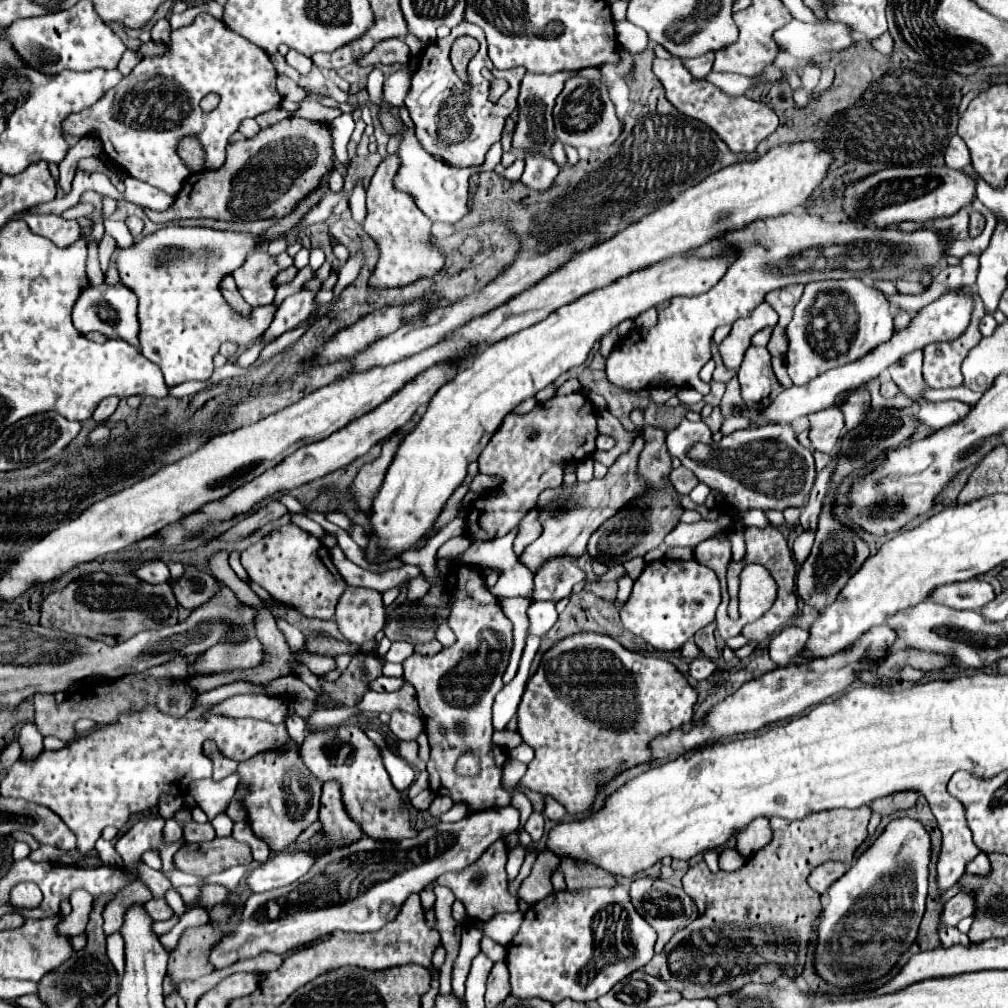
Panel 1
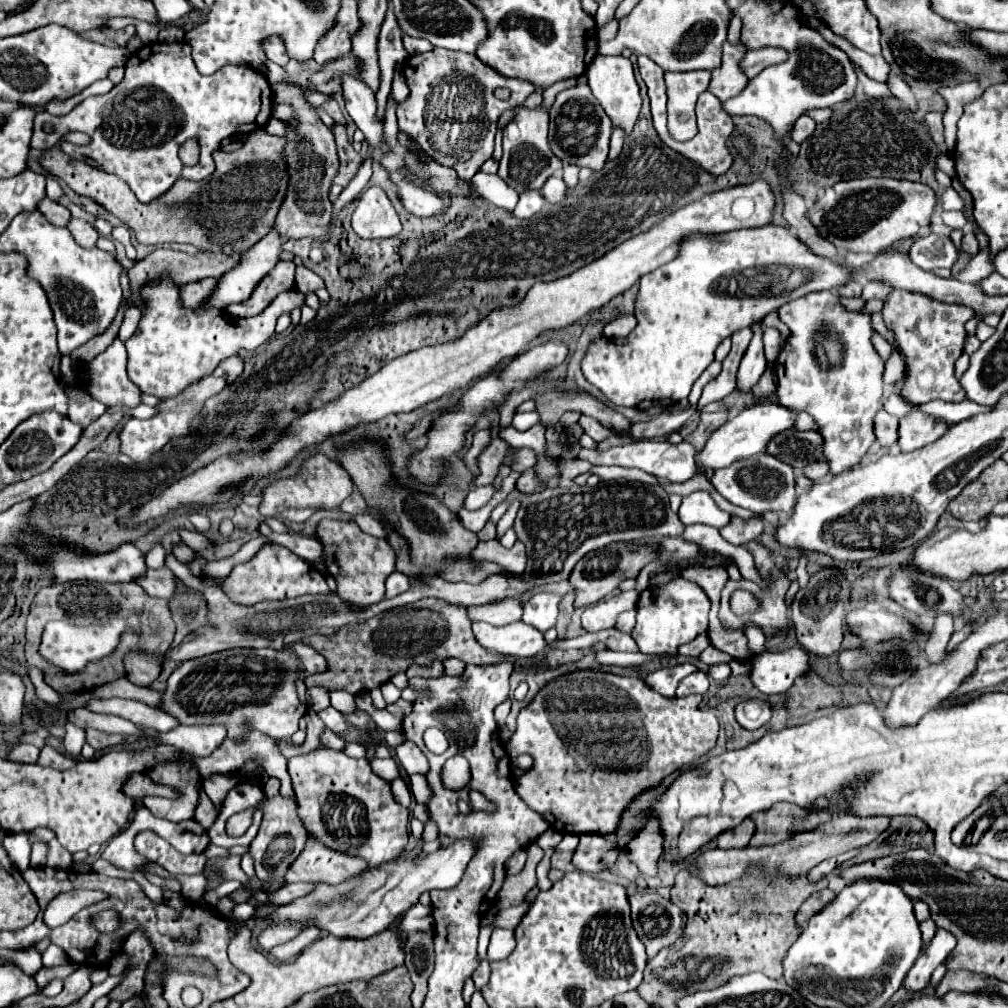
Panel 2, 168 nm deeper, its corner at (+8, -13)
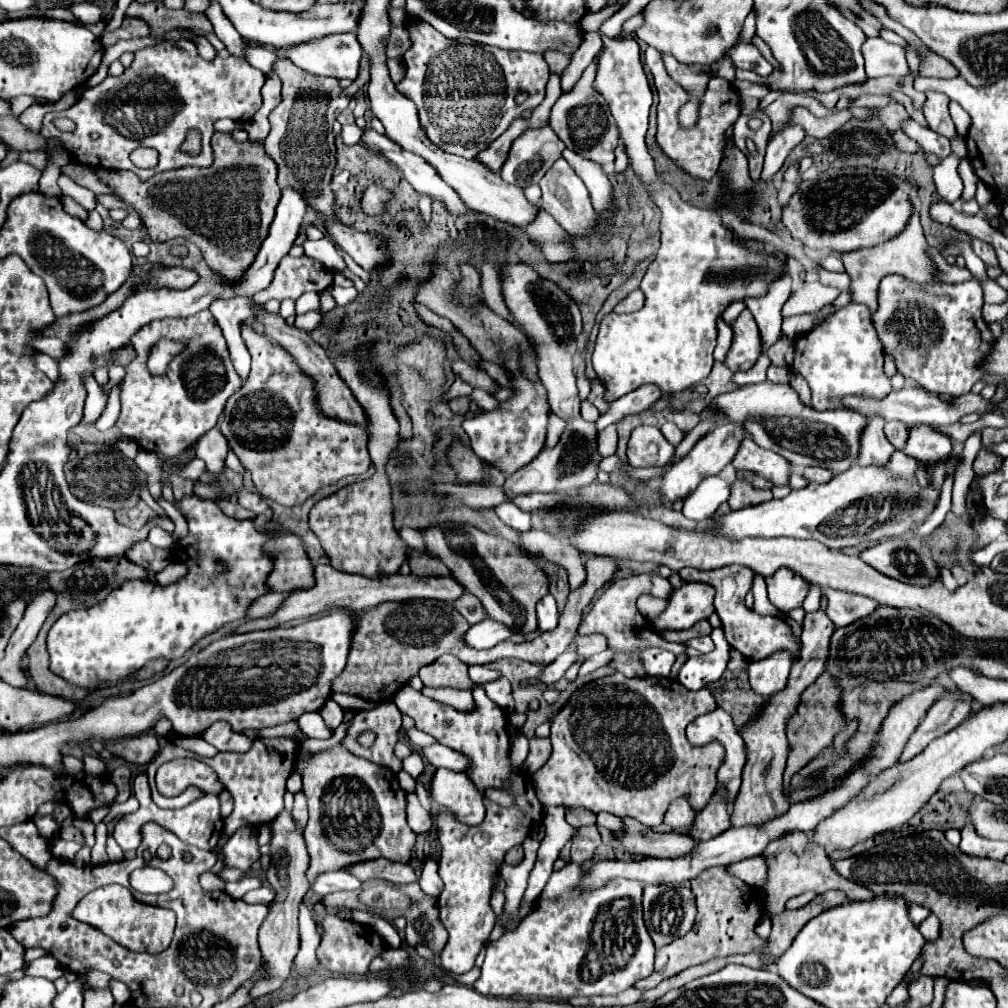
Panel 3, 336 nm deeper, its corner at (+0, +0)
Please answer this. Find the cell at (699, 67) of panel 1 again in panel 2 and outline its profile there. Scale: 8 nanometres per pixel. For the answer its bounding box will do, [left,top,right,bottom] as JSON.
[665,72,711,142]

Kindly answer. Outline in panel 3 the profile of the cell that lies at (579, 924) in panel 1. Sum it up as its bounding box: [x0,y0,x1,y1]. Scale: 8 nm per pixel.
[473,861,655,1001]

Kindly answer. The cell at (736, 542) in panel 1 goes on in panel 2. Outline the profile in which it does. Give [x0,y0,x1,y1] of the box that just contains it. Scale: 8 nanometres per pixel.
[719,514,764,544]

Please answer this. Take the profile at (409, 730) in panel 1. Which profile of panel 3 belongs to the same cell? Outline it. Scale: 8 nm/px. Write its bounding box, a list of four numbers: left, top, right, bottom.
[421,743,469,771]

